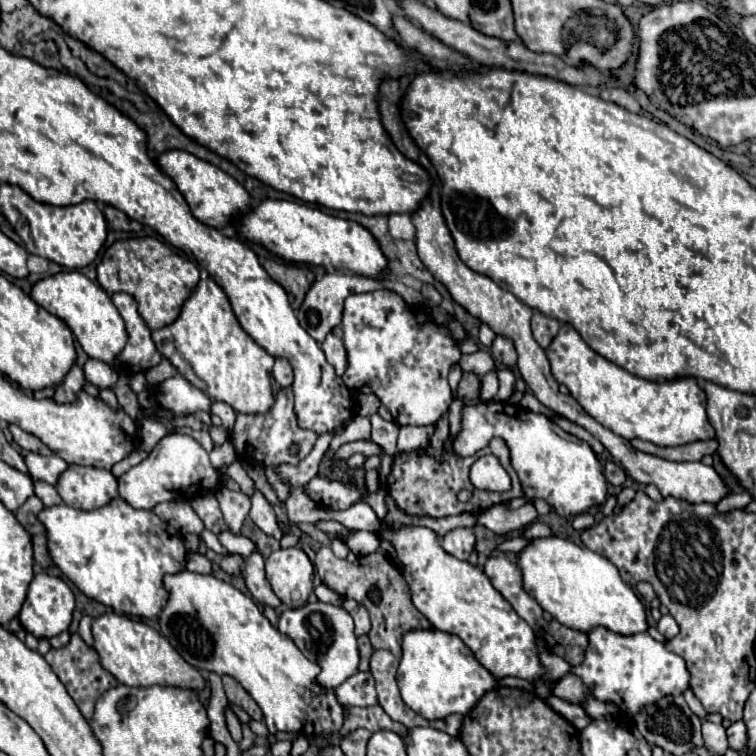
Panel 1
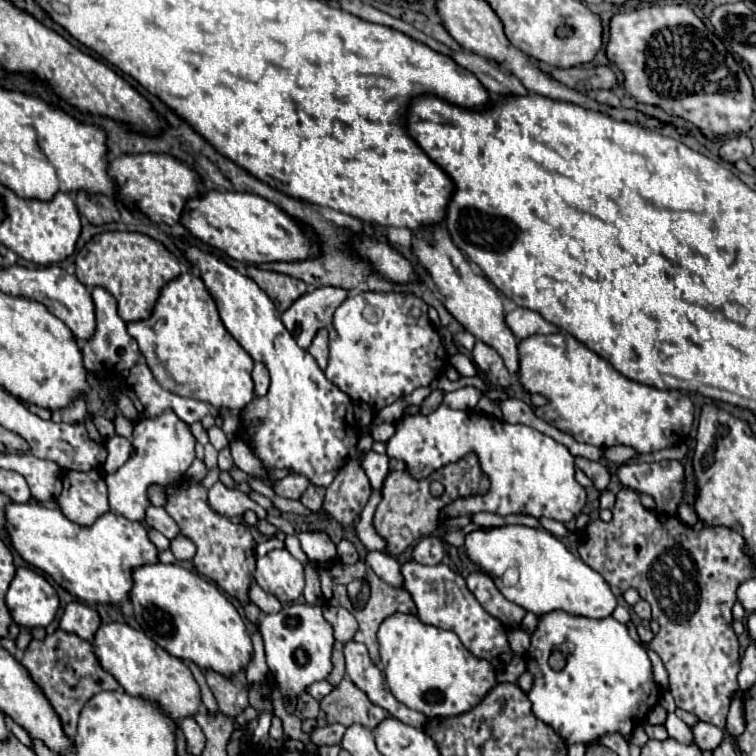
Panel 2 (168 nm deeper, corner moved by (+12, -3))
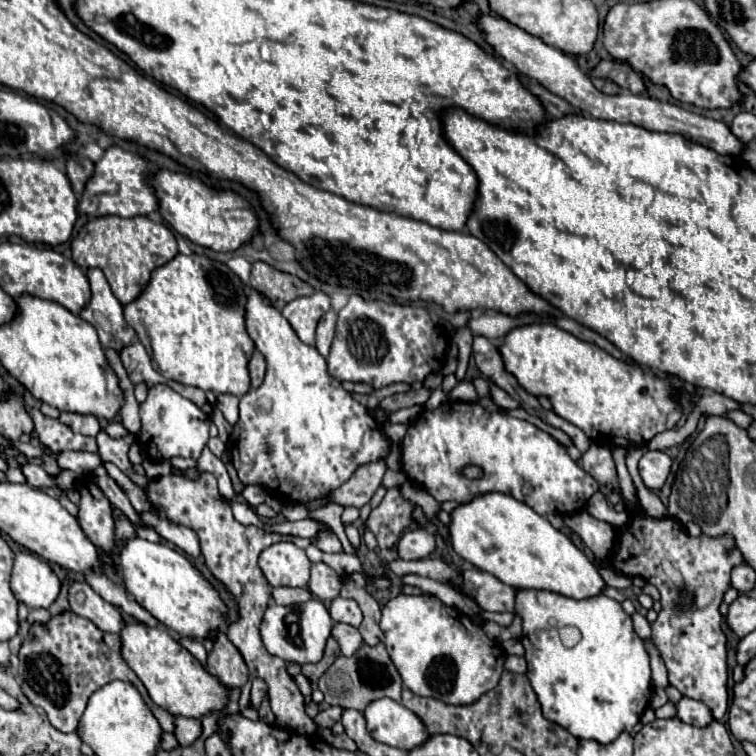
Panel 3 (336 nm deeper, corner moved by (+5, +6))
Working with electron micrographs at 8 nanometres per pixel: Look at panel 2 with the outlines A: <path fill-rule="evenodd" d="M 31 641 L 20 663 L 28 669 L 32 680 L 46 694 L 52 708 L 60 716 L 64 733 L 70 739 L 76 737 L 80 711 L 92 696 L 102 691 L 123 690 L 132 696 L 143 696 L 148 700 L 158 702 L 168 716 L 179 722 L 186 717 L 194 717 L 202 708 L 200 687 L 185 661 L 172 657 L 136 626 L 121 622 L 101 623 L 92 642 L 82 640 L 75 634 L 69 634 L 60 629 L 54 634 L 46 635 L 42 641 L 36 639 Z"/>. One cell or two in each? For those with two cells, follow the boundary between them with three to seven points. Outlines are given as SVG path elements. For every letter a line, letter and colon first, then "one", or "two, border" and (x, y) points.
A: two, border (91, 642), (93, 654), (98, 663), (117, 681), (122, 689)

